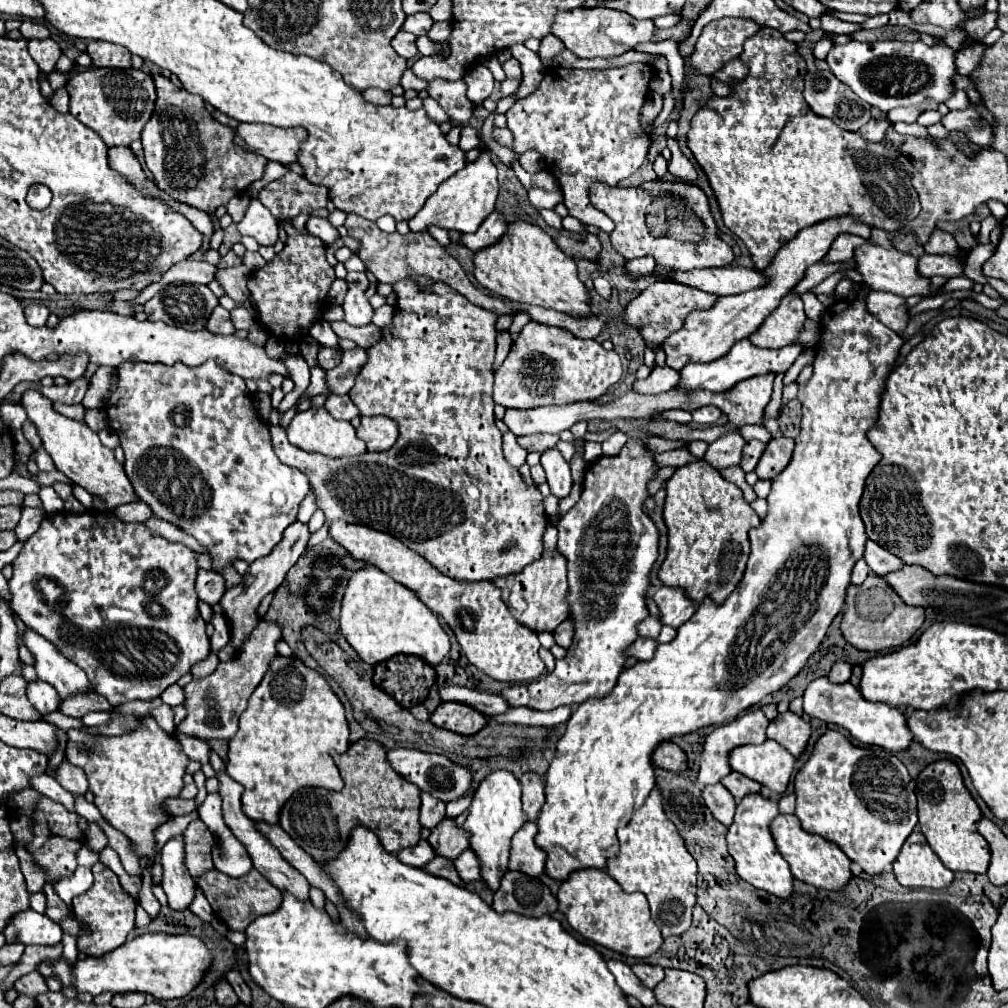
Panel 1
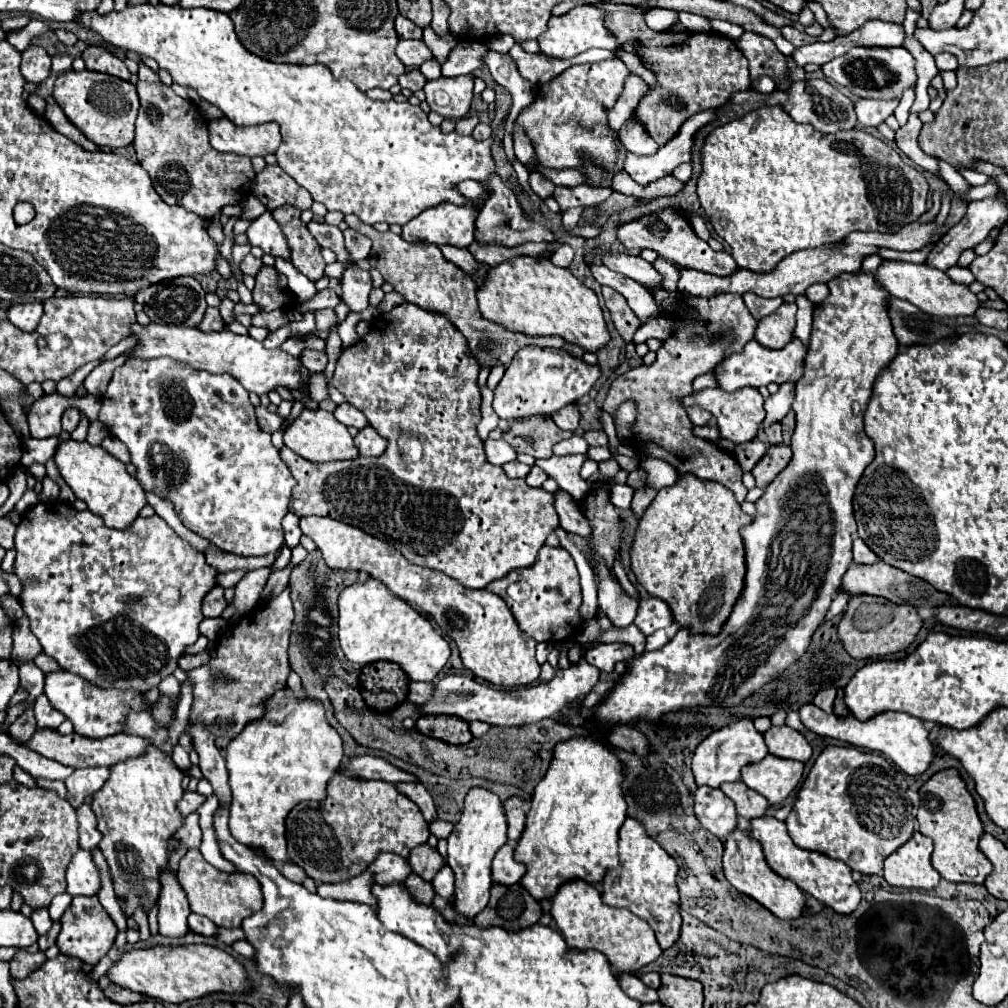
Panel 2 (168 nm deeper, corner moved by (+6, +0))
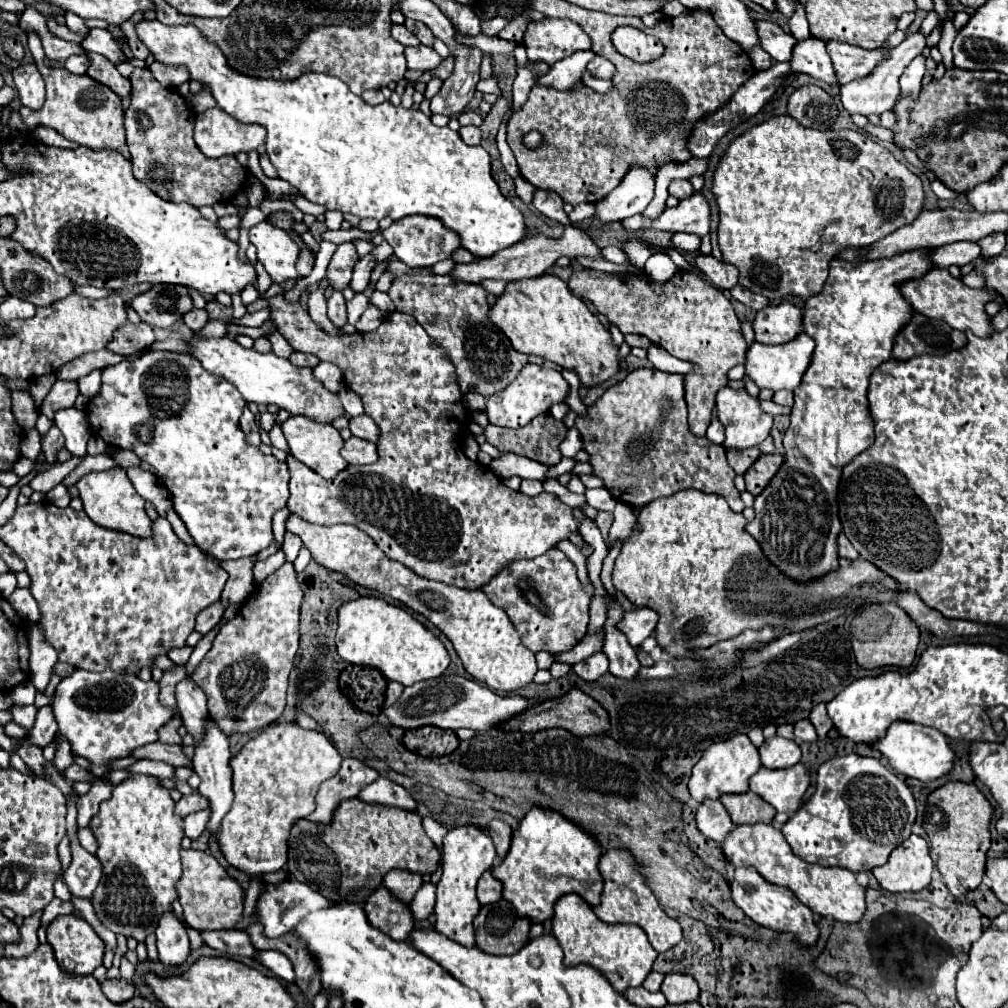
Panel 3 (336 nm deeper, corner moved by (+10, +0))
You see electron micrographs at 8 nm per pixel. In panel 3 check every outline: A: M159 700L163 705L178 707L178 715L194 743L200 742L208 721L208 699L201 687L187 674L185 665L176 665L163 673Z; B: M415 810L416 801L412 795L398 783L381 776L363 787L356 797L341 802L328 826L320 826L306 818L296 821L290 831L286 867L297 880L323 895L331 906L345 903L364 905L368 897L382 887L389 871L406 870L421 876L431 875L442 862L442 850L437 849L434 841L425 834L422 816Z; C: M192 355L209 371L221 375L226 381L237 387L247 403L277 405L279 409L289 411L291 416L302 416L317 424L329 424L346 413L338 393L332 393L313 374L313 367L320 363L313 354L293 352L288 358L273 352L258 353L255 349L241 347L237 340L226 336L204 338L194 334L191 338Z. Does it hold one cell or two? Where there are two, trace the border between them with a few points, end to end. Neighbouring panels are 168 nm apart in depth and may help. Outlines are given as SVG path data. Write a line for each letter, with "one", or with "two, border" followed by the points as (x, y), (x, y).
A: two, border (188, 676), (182, 678), (174, 686), (173, 696), (176, 705)
B: two, border (355, 797), (363, 802), (375, 805), (394, 806), (414, 811)
C: two, border (288, 357), (293, 364), (311, 368)

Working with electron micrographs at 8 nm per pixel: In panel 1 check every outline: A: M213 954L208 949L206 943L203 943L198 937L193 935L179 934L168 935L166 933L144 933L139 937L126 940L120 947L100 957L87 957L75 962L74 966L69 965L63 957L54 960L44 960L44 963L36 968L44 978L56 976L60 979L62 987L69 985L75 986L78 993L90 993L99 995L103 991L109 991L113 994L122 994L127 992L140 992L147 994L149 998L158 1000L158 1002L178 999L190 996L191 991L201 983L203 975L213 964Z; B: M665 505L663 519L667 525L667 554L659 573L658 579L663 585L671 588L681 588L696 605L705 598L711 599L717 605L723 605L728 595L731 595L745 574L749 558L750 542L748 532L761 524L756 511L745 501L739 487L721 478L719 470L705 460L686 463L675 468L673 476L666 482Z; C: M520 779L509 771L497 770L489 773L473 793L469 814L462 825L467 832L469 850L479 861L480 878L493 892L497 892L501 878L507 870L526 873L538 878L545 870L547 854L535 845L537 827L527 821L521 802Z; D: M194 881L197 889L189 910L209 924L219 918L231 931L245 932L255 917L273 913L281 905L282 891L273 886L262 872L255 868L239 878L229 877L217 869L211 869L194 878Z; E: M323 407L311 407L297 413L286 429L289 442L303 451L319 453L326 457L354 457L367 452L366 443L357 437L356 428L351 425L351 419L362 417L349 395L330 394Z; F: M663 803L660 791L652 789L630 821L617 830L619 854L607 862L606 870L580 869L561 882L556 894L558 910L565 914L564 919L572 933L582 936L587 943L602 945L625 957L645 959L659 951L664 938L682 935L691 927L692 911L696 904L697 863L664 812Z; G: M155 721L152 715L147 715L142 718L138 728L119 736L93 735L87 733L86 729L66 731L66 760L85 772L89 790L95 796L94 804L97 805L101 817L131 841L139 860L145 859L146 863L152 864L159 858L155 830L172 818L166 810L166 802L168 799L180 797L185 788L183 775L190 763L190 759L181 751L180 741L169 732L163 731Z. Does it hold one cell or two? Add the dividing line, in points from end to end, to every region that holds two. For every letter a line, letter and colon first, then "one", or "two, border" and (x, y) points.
A: one
B: one
C: two, border (527, 821), (510, 839), (507, 859), (508, 869)
D: two, border (197, 888), (199, 887), (202, 890), (216, 917)
E: two, border (324, 405), (337, 419), (349, 421)
F: two, border (606, 870), (625, 891), (637, 891), (644, 896), (651, 918), (663, 938)
G: one

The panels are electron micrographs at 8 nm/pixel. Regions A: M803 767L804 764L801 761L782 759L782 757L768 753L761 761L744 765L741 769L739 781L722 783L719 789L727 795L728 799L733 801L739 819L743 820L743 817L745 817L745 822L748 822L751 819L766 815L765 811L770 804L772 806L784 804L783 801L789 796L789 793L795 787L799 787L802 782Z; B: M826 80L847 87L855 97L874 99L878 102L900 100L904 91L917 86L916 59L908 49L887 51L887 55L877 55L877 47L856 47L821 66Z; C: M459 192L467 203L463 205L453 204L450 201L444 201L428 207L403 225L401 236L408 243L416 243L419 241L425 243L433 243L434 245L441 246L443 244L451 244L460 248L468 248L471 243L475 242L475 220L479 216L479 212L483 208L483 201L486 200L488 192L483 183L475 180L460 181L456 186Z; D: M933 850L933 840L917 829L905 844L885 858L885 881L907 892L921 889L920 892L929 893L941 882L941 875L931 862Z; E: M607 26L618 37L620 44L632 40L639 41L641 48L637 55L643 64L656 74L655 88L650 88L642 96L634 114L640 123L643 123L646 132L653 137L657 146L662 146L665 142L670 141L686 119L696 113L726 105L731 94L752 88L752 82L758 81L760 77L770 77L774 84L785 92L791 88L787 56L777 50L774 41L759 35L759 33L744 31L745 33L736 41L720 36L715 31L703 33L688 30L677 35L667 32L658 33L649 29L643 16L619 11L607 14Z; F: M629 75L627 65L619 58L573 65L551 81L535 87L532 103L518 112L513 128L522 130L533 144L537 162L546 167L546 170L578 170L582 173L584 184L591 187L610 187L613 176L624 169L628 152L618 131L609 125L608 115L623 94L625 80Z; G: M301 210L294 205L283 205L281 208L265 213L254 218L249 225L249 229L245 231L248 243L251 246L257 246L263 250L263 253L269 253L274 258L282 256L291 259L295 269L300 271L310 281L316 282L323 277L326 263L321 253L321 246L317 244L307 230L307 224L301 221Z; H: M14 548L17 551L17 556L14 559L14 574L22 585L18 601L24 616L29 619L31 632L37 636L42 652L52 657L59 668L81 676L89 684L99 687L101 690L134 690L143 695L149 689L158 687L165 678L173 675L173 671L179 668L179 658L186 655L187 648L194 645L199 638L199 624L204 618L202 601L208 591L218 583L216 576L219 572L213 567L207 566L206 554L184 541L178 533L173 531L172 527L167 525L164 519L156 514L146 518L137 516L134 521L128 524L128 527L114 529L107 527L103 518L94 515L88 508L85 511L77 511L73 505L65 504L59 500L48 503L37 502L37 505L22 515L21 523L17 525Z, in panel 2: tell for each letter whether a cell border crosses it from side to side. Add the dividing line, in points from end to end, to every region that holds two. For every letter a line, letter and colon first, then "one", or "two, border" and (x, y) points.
A: two, border (740, 780), (762, 794), (770, 803)
B: one
C: one
D: one
E: two, border (734, 41), (734, 44), (746, 59), (749, 68), (748, 78), (751, 82)
F: one
G: two, border (272, 212), (272, 218), (284, 234), (290, 258)
H: one

